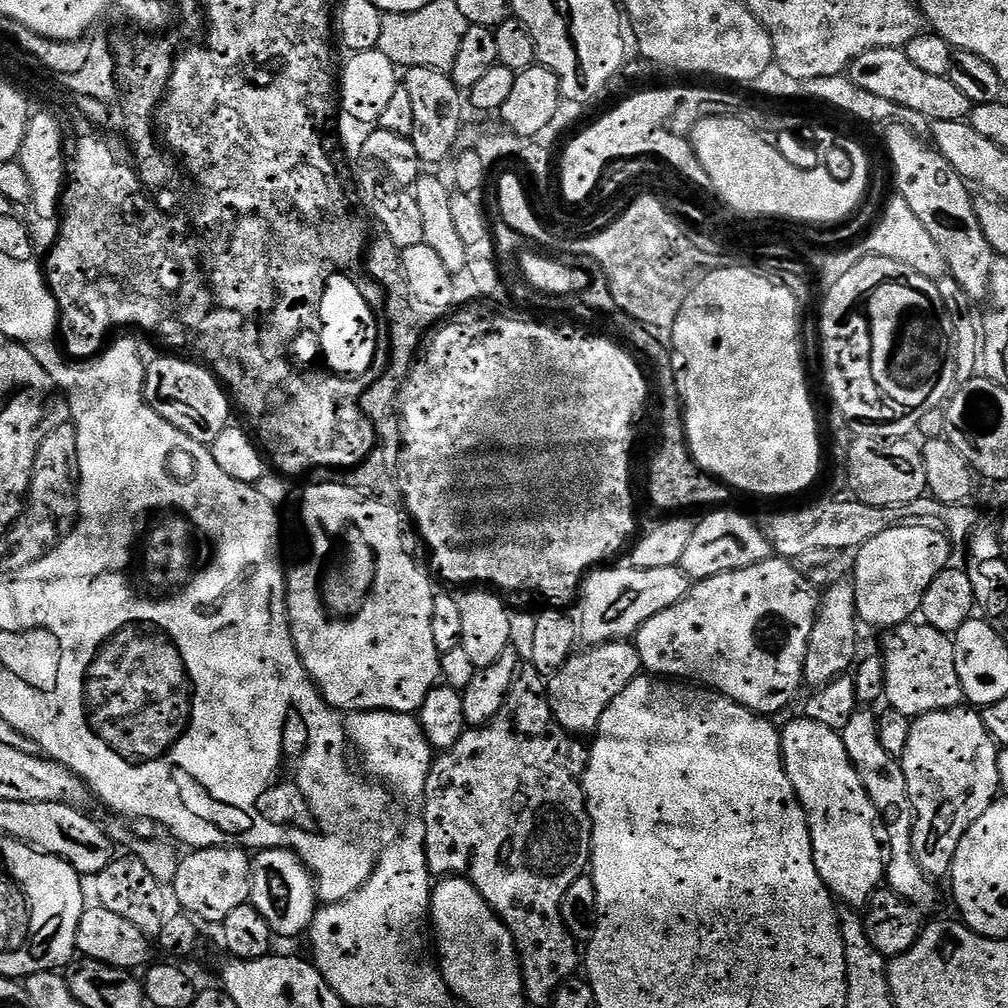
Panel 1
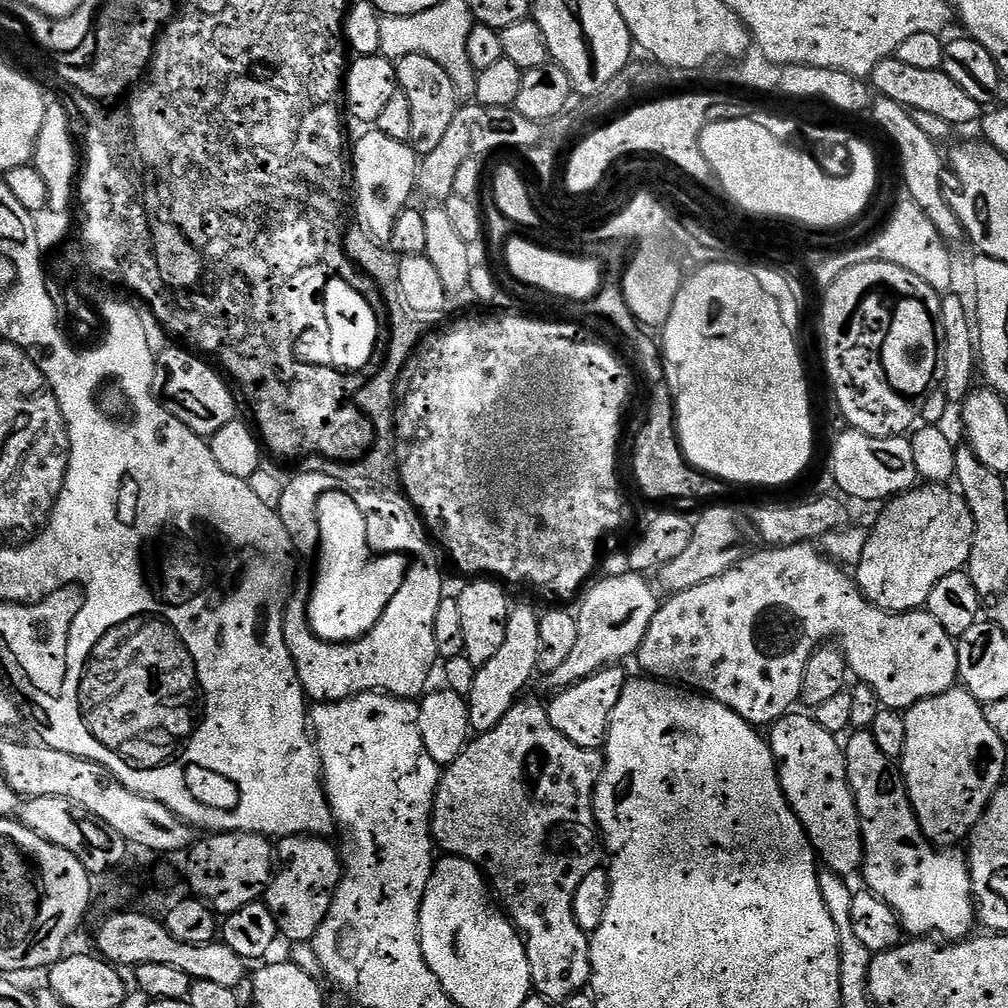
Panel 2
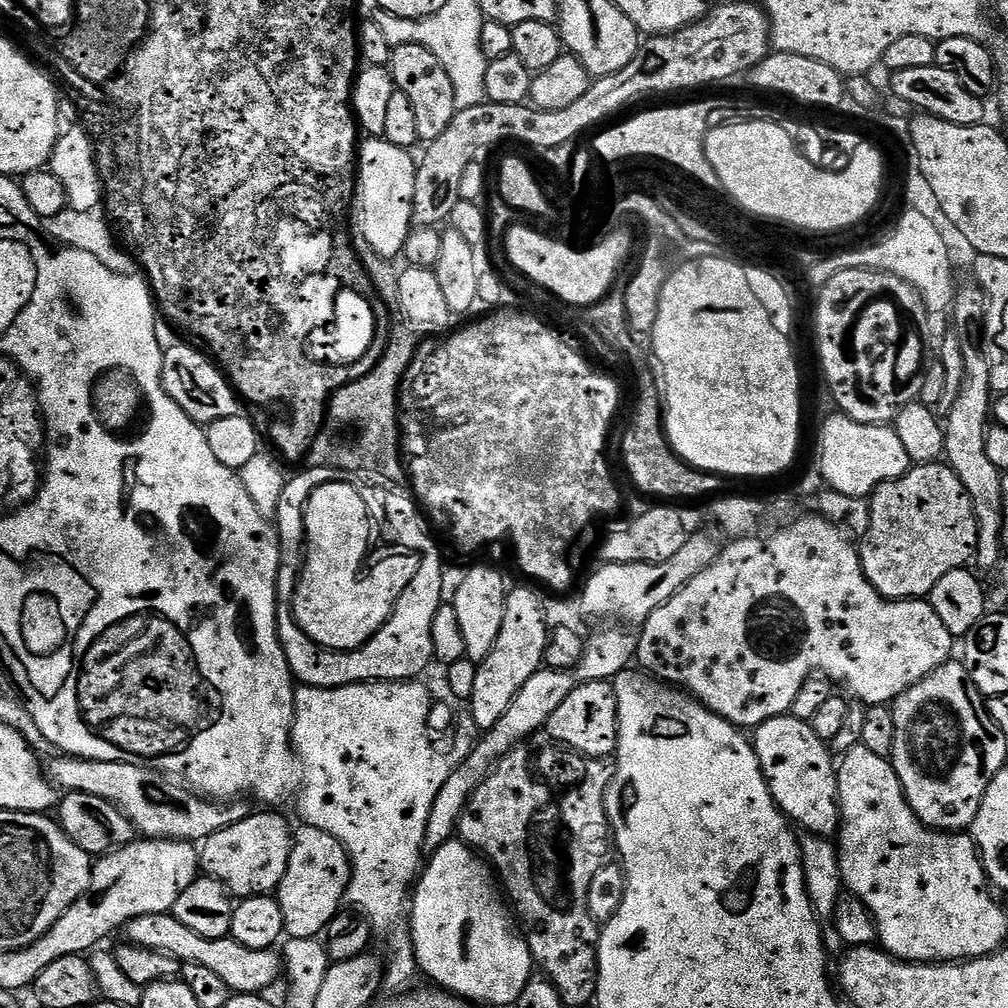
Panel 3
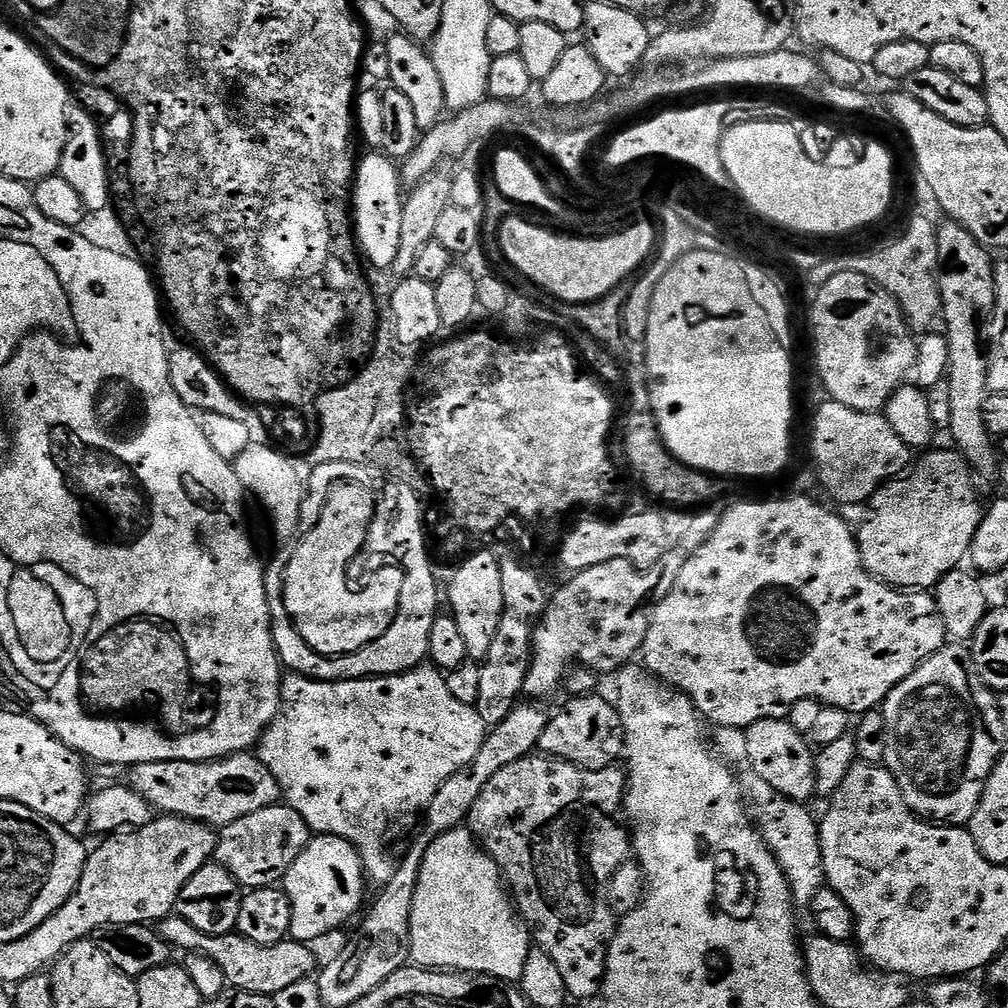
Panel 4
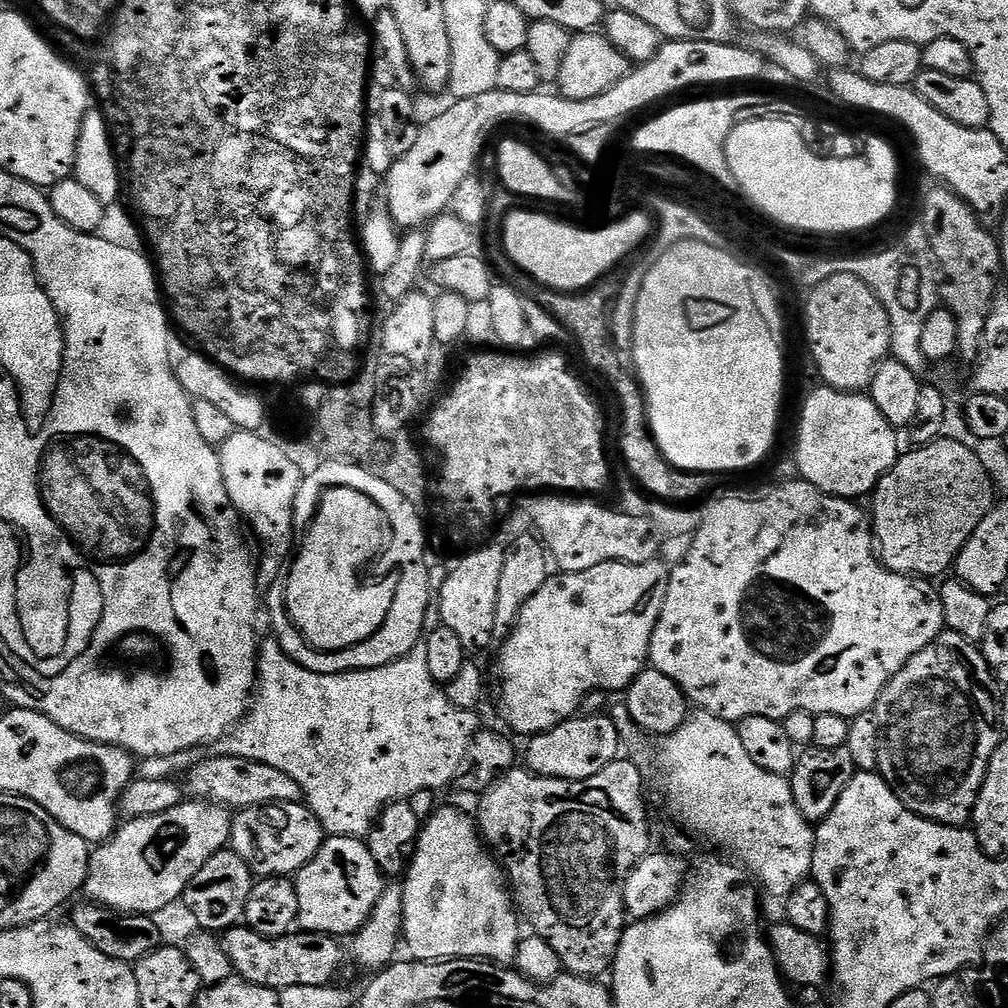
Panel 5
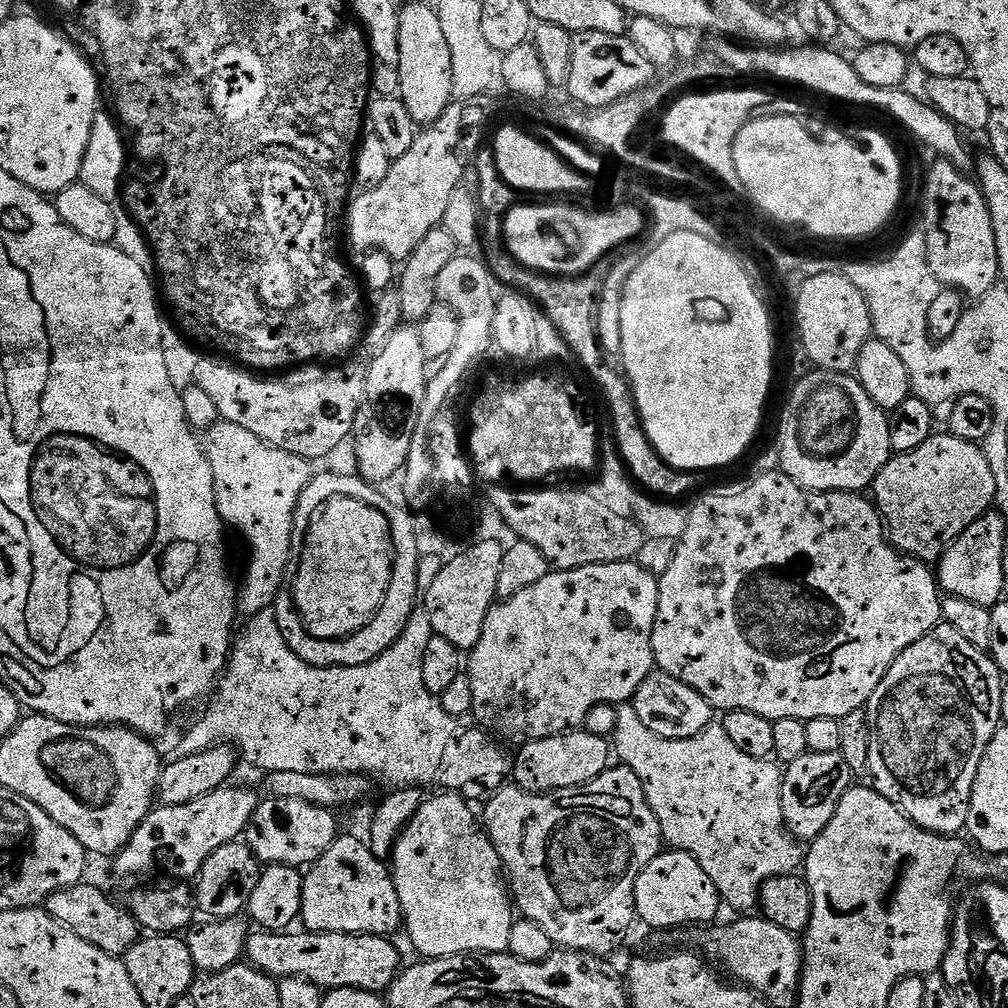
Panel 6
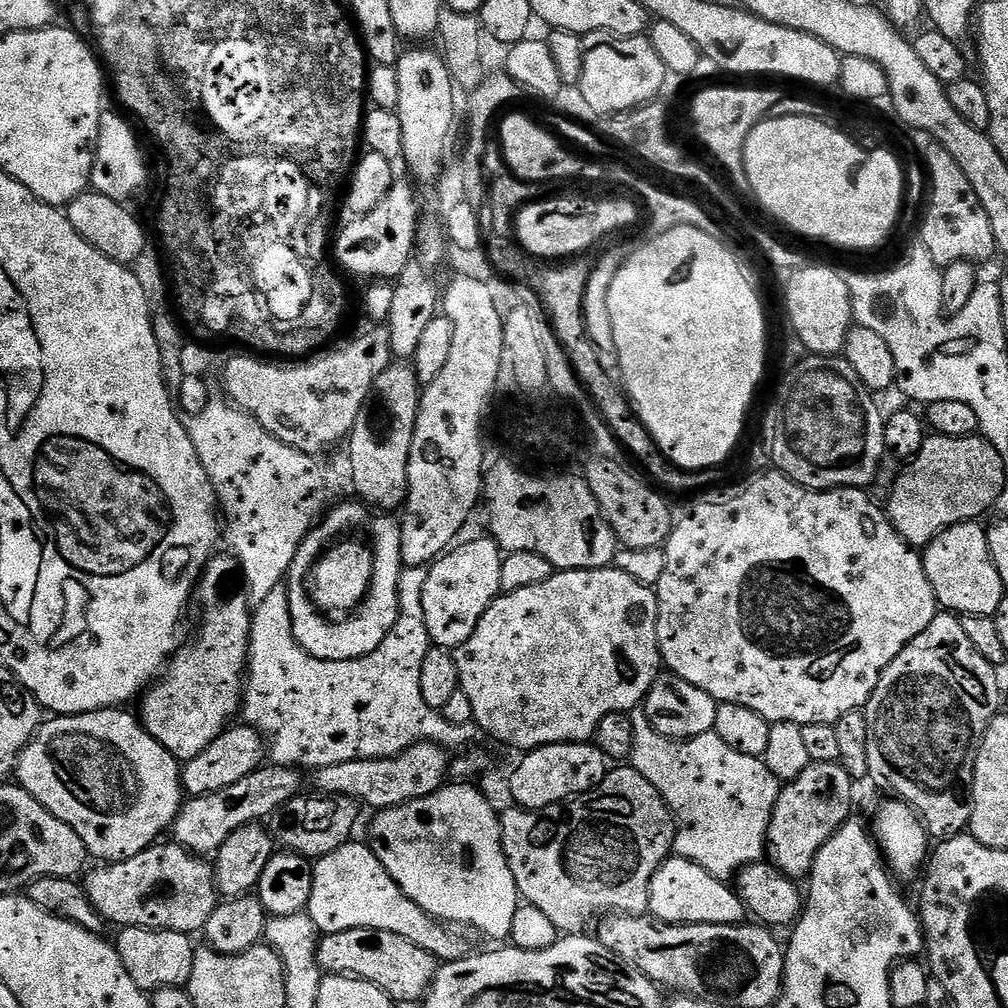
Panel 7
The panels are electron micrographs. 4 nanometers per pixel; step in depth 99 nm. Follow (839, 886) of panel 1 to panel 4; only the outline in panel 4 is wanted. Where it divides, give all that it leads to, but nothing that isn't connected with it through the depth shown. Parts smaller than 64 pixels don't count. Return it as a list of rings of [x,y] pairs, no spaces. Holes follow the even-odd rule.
[[[759,720],[744,732],[746,738],[746,760],[752,763],[755,779],[766,782],[778,794],[791,800],[808,802],[816,791],[816,758],[814,748],[805,733],[794,730],[794,726],[783,720]]]

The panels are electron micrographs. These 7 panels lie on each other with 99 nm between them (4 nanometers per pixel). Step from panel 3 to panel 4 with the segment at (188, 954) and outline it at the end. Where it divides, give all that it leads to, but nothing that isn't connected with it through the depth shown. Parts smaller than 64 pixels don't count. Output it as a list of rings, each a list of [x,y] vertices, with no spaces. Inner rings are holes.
[[[169,914],[159,921],[158,931],[160,937],[172,945],[173,949],[180,951],[181,948],[181,953],[184,954],[201,952],[203,956],[212,959],[222,970],[225,981],[237,992],[274,998],[282,990],[286,990],[286,986],[294,986],[294,982],[302,982],[311,977],[318,968],[318,963],[316,964],[311,950],[308,949],[311,947],[291,938],[282,939],[277,944],[259,944],[250,942],[236,932],[228,932],[225,936],[211,936],[202,934],[202,930],[190,926],[190,922],[175,914]]]

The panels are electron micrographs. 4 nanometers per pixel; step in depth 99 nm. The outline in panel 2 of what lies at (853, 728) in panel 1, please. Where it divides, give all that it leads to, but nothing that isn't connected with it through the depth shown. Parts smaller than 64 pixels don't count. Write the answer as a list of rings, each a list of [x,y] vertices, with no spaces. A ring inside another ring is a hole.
[[[856,730],[848,738],[842,751],[864,837],[863,887],[896,911],[909,937],[936,937],[948,942],[965,939],[973,931],[972,924],[977,923],[967,855],[952,846],[941,850],[924,836],[908,801],[901,769],[882,754],[871,731]]]

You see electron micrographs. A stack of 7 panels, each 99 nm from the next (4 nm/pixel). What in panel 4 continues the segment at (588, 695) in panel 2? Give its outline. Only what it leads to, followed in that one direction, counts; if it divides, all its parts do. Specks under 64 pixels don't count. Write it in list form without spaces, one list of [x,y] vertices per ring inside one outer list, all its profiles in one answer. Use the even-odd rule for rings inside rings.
[[[600,694],[591,696],[577,696],[567,701],[569,704],[560,713],[549,719],[546,730],[542,730],[539,751],[546,756],[553,756],[556,760],[565,760],[568,764],[578,764],[581,768],[611,768],[616,760],[625,755],[624,727],[620,721],[620,711],[616,709],[611,699],[603,700]]]

